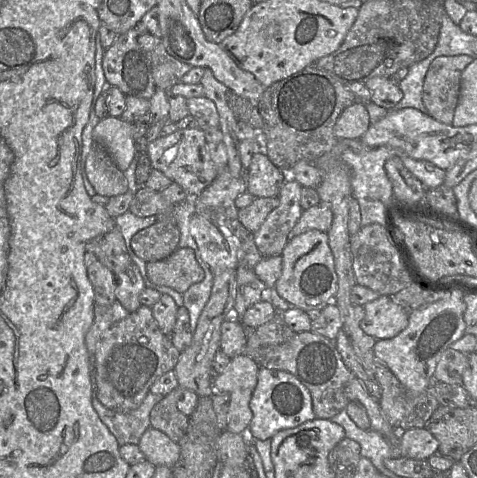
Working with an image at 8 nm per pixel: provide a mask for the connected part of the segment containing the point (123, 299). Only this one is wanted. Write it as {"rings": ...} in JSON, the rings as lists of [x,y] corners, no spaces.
{"rings":[[[133,262],[121,273],[115,275],[116,299],[130,313],[136,311],[141,303],[139,297],[146,288],[139,268]]]}

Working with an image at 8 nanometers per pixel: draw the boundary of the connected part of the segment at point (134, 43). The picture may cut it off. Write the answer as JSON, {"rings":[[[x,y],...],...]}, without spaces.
{"rings":[[[135,28],[117,35],[113,44],[104,51],[102,58],[102,69],[107,85],[116,86],[124,95],[131,95],[139,98],[150,99],[156,86],[153,80],[151,65],[145,53],[138,44],[139,34]]]}

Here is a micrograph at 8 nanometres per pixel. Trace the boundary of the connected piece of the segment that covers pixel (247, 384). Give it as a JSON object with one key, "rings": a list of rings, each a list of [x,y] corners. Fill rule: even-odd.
{"rings":[[[245,354],[231,359],[222,373],[213,378],[215,393],[230,395],[226,429],[236,434],[247,434],[252,420],[250,400],[255,390],[260,367]]]}

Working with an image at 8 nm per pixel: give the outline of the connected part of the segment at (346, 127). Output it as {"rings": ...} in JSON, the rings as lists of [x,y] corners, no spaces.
{"rings":[[[364,102],[347,107],[337,119],[334,132],[341,139],[360,139],[371,125],[370,116]]]}

